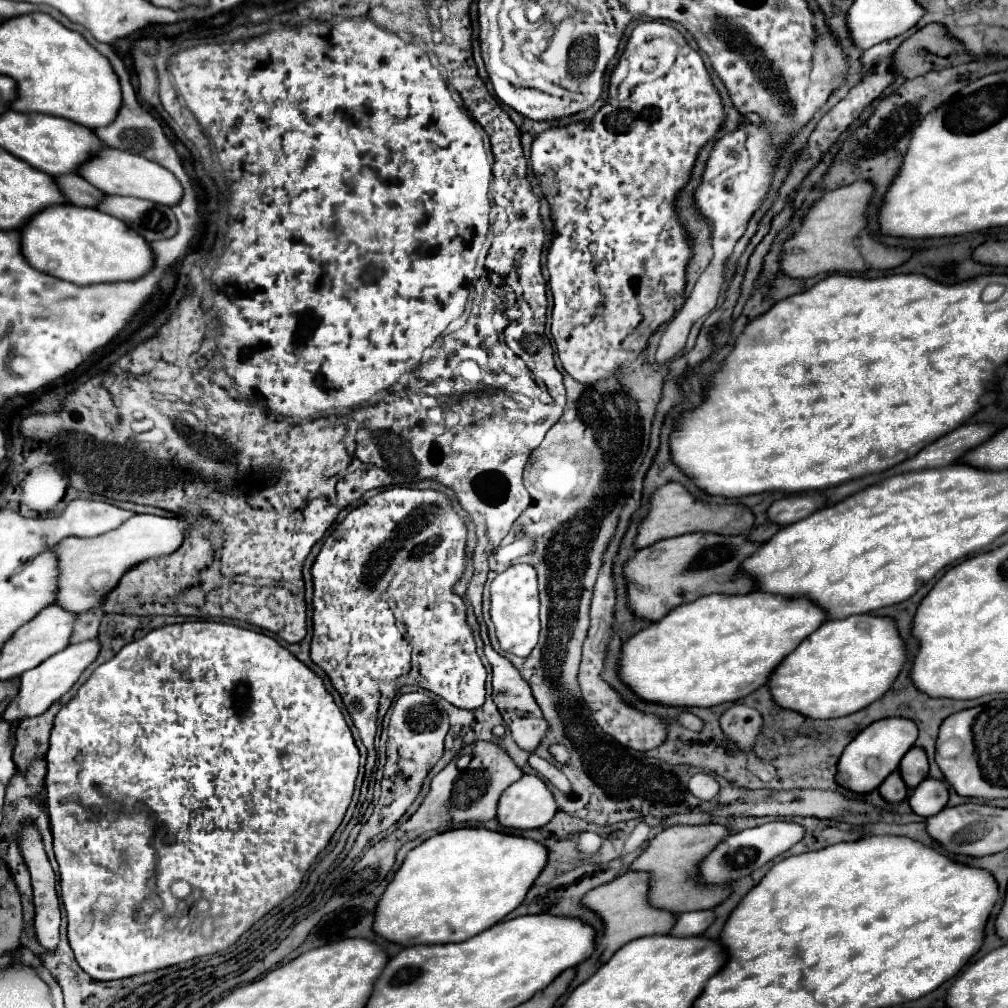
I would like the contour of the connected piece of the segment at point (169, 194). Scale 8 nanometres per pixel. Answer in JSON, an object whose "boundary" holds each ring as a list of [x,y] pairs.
{"boundary":[[[108,148],[106,152],[100,152],[100,156],[84,164],[80,176],[110,196],[132,196],[132,198],[152,200],[164,206],[174,206],[184,198],[184,188],[180,180],[176,180],[176,176],[172,176],[172,172],[168,172],[164,166],[146,160],[144,156],[128,154],[116,148]]]}

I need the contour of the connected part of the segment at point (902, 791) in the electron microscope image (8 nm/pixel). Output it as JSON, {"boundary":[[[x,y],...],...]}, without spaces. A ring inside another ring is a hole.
{"boundary":[[[892,772],[878,788],[878,792],[882,794],[882,798],[886,798],[888,802],[900,802],[908,796],[908,786],[904,784],[900,772]]]}

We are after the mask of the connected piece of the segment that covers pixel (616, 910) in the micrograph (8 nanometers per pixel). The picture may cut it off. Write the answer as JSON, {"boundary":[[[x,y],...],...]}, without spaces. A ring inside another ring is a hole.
{"boundary":[[[628,870],[626,874],[614,878],[612,882],[606,882],[606,884],[590,890],[582,902],[590,910],[598,912],[602,916],[602,920],[606,922],[604,952],[600,956],[602,962],[606,962],[618,948],[622,948],[624,944],[628,944],[640,936],[668,934],[678,920],[678,916],[672,916],[672,912],[660,912],[660,908],[652,908],[652,904],[648,904],[648,872]]]}

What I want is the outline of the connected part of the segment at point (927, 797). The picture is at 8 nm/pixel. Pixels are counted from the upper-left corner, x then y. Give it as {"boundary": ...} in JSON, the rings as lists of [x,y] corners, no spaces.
{"boundary":[[[924,778],[920,786],[910,792],[910,806],[920,816],[934,816],[948,804],[948,786],[938,778]]]}

